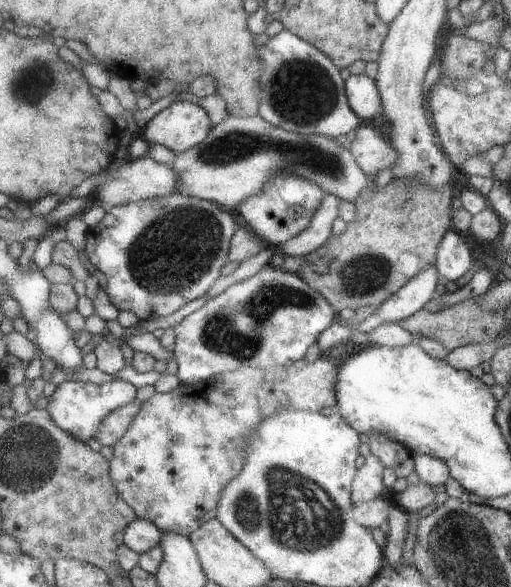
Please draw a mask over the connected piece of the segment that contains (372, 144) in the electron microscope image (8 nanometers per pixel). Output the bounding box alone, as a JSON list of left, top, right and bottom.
[350,124,394,179]

